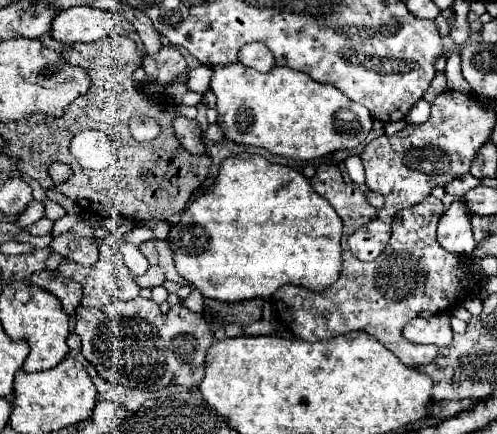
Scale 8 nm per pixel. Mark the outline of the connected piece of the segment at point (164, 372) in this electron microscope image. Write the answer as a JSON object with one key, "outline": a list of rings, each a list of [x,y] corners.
{"outline":[[[134,298],[128,302],[112,302],[104,308],[82,308],[76,310],[76,334],[82,338],[82,356],[96,368],[96,372],[112,382],[122,384],[126,388],[138,390],[160,390],[172,384],[194,388],[200,384],[204,376],[204,362],[206,352],[214,344],[214,334],[202,314],[190,312],[188,308],[176,304],[170,308],[168,314],[162,314],[158,304],[146,298]]]}

